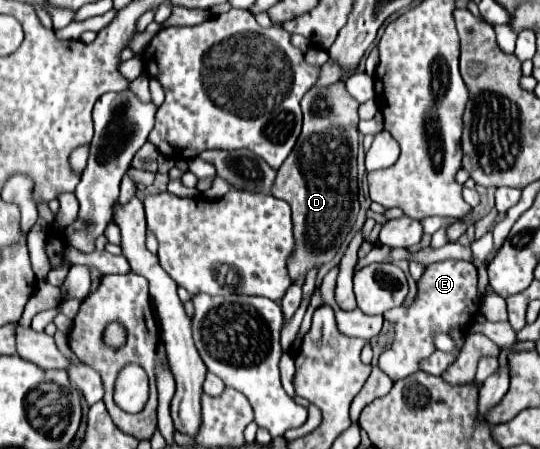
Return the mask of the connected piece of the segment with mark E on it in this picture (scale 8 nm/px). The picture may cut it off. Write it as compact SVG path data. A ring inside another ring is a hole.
M438 261L426 267L424 275L418 279L418 295L410 305L396 307L384 313L384 319L394 325L394 341L392 345L380 355L378 367L392 379L404 379L416 371L420 371L420 361L430 357L434 347L434 335L446 333L450 335L452 329L466 331L478 313L478 273L476 267L468 261Z

